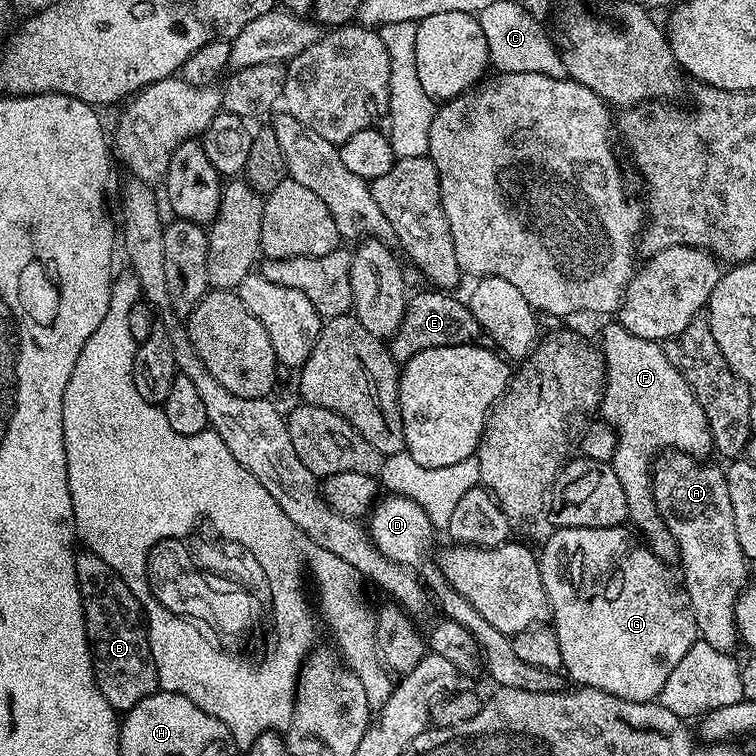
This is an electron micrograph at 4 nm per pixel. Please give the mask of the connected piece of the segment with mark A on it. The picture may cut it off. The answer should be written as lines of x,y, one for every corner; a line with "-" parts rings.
675,450
657,455
652,474
652,497
660,511
660,519
664,521
667,535
671,539
673,536
680,547
680,560
684,563
682,583
684,591
688,593
688,601
692,603
699,639
714,646
714,650
731,653
732,647
738,644
736,600
746,587
750,564
742,554
742,546
738,546
738,534
734,534
734,510
730,506
730,490
725,469
704,463
708,462

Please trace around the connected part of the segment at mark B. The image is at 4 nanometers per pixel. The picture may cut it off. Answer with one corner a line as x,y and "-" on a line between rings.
77,551
76,577
96,684
116,713
126,713
158,688
144,613
130,586
98,554

